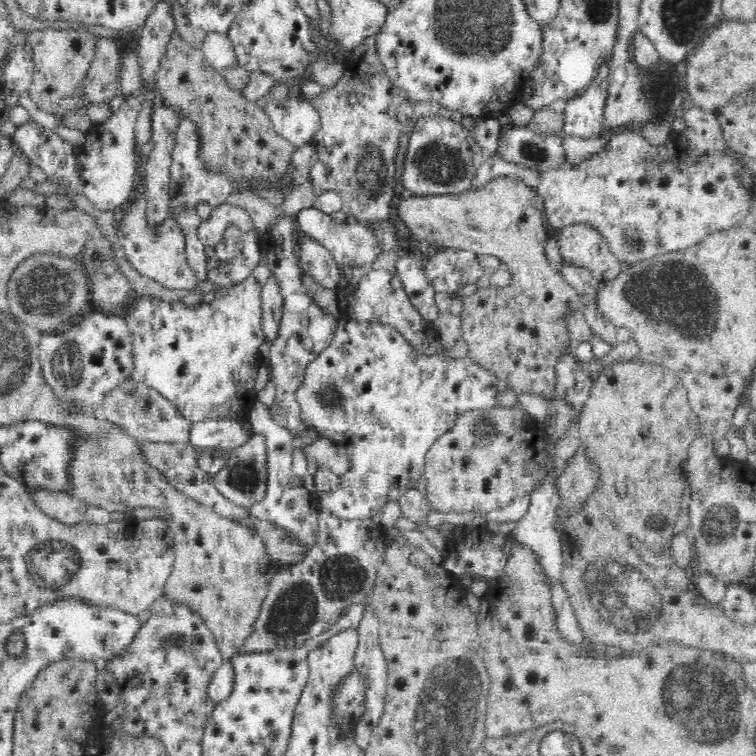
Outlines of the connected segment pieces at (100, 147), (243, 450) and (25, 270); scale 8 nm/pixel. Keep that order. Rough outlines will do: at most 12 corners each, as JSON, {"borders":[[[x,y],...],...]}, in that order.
{"borders":[[[140,95],[85,133],[77,177],[87,202],[118,211],[140,157]],[[263,434],[238,447],[211,482],[249,507],[266,490]],[[41,250],[7,280],[13,316],[66,334],[93,310],[82,254]]]}

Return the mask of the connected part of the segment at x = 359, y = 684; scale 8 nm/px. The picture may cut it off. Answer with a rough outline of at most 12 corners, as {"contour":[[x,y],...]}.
{"contour":[[356,666],[329,696],[339,736],[354,739],[368,712],[368,679]]}

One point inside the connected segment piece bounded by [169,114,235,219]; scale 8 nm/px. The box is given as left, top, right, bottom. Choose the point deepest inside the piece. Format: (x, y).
(191, 184)

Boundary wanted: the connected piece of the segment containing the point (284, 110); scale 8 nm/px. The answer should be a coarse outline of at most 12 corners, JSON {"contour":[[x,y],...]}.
{"contour":[[303,94],[265,108],[274,130],[295,147],[314,142],[318,109]]}

